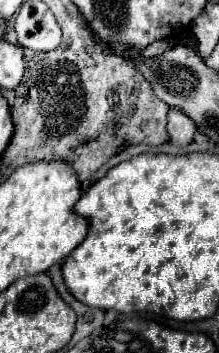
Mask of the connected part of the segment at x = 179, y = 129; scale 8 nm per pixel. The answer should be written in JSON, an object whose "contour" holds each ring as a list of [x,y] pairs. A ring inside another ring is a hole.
{"contour":[[[171,108],[167,114],[167,132],[171,136],[171,140],[175,144],[189,144],[193,140],[193,132],[195,132],[195,122],[185,116],[185,112]]]}

